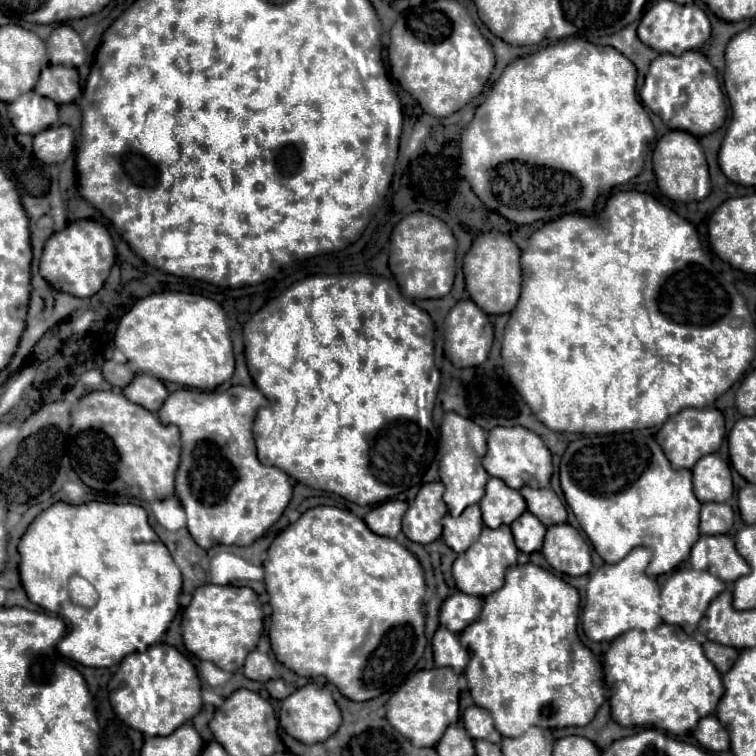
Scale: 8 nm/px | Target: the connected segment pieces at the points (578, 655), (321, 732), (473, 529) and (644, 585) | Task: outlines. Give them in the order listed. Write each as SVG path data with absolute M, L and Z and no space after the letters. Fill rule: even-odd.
M532 563L514 565L506 573L504 587L498 589L496 593L490 593L488 597L484 597L484 607L482 607L480 619L474 621L472 625L468 625L460 633L460 643L470 653L470 661L468 661L468 667L466 667L466 679L468 679L470 695L472 695L472 699L474 699L476 705L480 705L480 707L484 707L484 709L488 709L492 713L494 725L496 725L496 729L504 737L520 737L520 733L524 733L532 725L546 727L546 729L556 729L556 727L584 727L584 725L588 725L594 719L596 711L606 701L606 697L608 697L608 685L604 681L604 669L602 669L602 663L596 659L596 655L578 637L578 613L580 613L580 595L562 577L558 577L552 571L546 571L546 569L538 567L538 565L532 565Z
M308 683L308 685L296 689L280 705L280 725L286 729L288 735L292 735L294 739L298 739L306 745L326 741L332 733L336 733L340 723L342 723L342 715L340 715L338 705L334 703L332 693L320 683Z
M470 505L468 509L464 509L464 513L460 517L446 515L442 525L444 525L444 533L442 533L444 543L450 549L454 549L456 553L464 553L466 549L472 547L474 541L480 539L480 531L484 527L484 521L482 521L480 507Z
M648 547L632 549L620 563L602 565L596 569L588 581L584 606L579 622L588 639L592 641L612 641L620 633L628 629L652 631L662 623L660 619L660 589L654 579L650 579L644 571L652 559L652 551Z

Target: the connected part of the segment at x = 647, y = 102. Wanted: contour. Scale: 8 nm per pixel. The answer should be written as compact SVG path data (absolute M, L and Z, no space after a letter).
M688 51L678 57L670 53L658 55L650 63L640 89L640 99L648 112L658 115L670 130L688 131L694 137L708 135L720 129L726 121L726 103L716 79L716 69L700 51Z

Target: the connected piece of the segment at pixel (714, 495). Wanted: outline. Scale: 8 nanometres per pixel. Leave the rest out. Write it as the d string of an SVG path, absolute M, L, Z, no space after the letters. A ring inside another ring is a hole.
M708 455L702 457L694 469L694 495L706 503L706 501L718 501L724 503L732 497L732 475L726 461L720 459L720 455Z

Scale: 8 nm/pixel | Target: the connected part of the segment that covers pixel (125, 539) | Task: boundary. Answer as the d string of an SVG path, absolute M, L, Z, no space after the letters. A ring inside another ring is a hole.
M58 501L44 509L26 529L18 543L20 553L20 579L28 599L42 609L60 615L68 623L68 633L58 643L58 651L80 665L86 667L112 667L118 665L126 655L136 651L146 651L154 645L168 629L170 621L178 613L178 597L182 589L182 575L176 567L170 551L148 525L148 515L140 505L134 503L104 503L86 501L80 505L70 505ZM72 575L88 579L96 593L96 607L74 605L68 597L66 585Z

